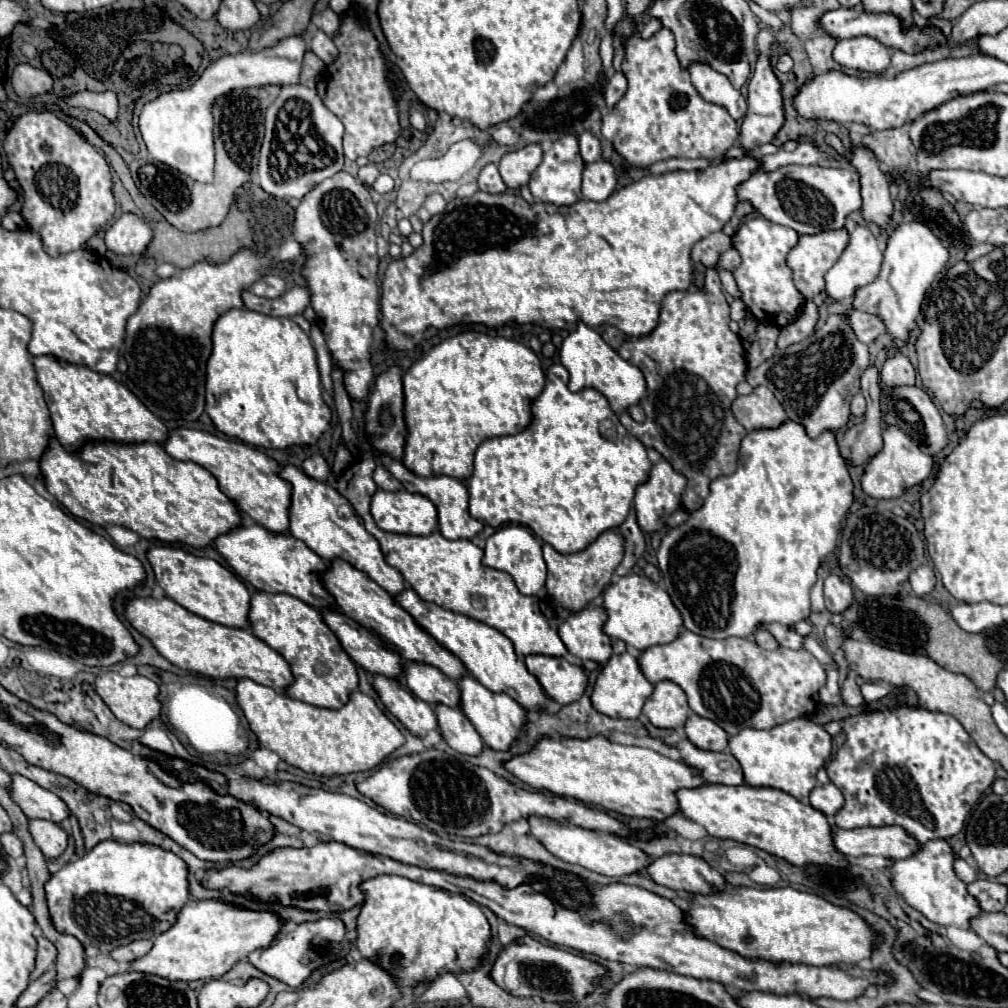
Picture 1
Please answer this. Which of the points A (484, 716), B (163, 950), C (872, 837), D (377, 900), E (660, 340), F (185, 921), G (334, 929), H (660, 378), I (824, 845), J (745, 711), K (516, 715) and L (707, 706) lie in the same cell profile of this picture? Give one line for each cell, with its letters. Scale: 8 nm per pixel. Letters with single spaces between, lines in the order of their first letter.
A K
B F
C
D
E H
G
I
J L

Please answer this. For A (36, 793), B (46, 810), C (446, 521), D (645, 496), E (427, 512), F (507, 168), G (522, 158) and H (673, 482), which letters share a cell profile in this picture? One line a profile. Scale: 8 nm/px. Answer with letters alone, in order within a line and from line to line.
A B
C
D H
E
F G

